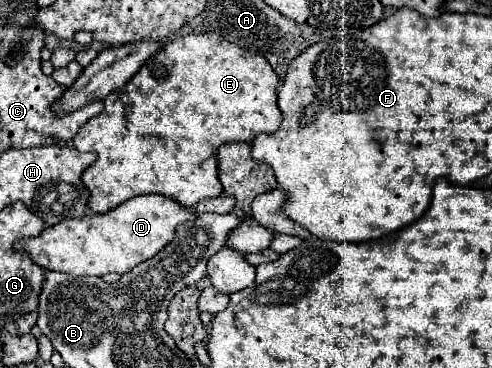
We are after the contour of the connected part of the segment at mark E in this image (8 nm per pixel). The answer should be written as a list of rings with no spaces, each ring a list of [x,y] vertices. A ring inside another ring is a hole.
[[[217,32],[187,34],[165,44],[139,68],[127,86],[103,100],[105,110],[87,120],[73,138],[77,150],[97,152],[97,162],[83,174],[83,184],[91,192],[89,208],[93,212],[109,212],[139,194],[163,194],[187,208],[193,208],[199,200],[221,196],[217,164],[205,166],[205,162],[217,156],[221,144],[253,142],[255,136],[273,134],[279,128],[277,88],[279,76],[261,54],[239,48]]]

